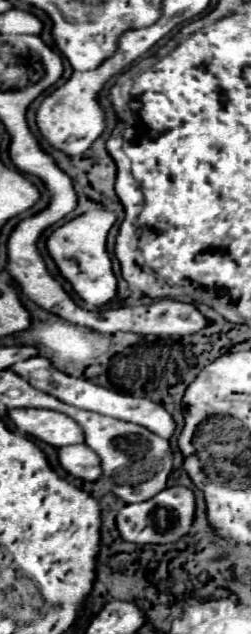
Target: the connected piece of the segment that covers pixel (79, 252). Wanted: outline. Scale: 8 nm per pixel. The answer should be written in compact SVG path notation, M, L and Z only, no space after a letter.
M91 210L91 212L85 212L73 220L69 220L61 228L57 228L47 240L47 250L49 250L51 258L55 260L57 268L71 282L71 286L79 294L79 298L85 300L85 304L89 304L89 306L103 306L117 292L117 278L113 274L111 258L105 248L107 234L109 234L111 226L115 224L115 220L117 220L117 216L109 210Z

